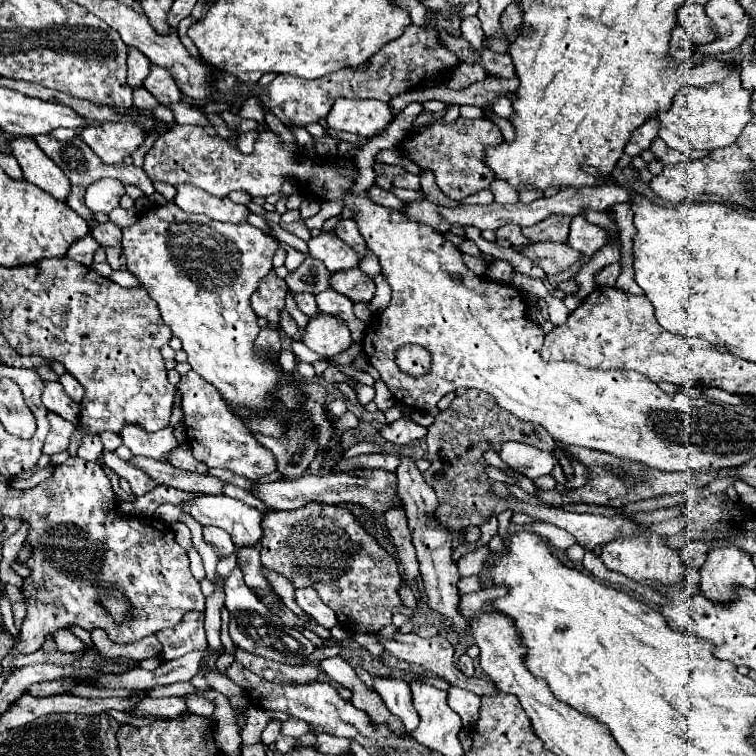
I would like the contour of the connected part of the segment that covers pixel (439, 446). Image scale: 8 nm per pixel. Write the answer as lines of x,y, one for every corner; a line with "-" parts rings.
469,389
465,395
455,397
451,407
435,417
427,433
431,467
423,473
423,479
437,493
439,507
435,509
433,519
439,525
445,525
447,529
451,529
451,533
457,533
469,525
479,527
493,515
497,497
491,491
487,473
483,471
487,465
483,453
487,449
499,451
507,441
521,441
543,451
551,451
555,447
555,441
541,425
531,425
521,421
519,417
513,417
511,413
501,409
497,401
489,397
489,393
479,389

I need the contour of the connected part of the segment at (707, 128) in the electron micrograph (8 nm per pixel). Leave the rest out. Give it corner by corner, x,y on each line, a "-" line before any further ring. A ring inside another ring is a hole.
731,65
729,75
721,83
713,83
703,89
687,85
673,97
671,109
659,115
659,123
661,123
659,137
671,149
677,149
685,155
691,155
695,149
713,151
719,147
727,147
739,137
745,123
751,119
751,111
749,111
751,95
753,93
743,89
741,85
739,65

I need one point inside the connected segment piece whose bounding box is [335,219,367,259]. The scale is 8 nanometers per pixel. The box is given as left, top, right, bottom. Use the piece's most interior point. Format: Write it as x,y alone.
347,231

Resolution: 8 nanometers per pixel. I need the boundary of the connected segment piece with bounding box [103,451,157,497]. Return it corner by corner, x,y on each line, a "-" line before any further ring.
103,451
103,457
105,457
105,463
119,475
119,477
125,477
131,485
131,491
133,495
147,495
149,491
153,491
157,487
157,483
153,479
149,479
141,469
133,467
133,465
127,465
127,461
119,459
113,451

